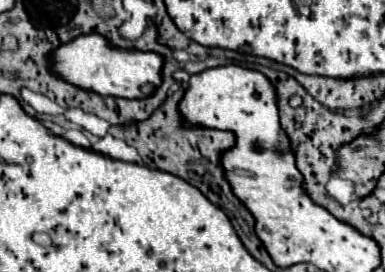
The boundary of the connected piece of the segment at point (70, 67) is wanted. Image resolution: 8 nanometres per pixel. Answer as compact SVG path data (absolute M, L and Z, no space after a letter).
M80 35L74 41L58 47L52 53L52 71L62 79L100 95L124 97L124 99L144 99L150 97L162 85L164 57L152 51L138 49L116 49L108 43L104 35Z

